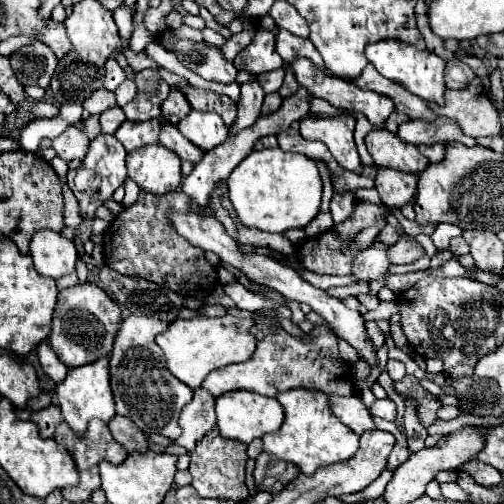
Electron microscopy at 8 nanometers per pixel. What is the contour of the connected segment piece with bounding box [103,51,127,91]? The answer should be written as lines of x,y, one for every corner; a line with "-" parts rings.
115,51
111,54
111,57
105,64
105,79
103,87
108,89
108,91
115,91
120,84
122,84
126,80
125,71
119,66
115,55
121,54
120,51

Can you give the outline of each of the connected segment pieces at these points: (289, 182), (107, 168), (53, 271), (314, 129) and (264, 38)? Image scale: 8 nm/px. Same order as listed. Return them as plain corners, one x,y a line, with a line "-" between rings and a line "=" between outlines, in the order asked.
278,149
252,151
244,161
236,165
228,177
230,201
234,205
236,217
244,227
284,233
288,229
306,227
320,211
322,181
318,167
312,159
300,153
284,153
=
98,135
90,141
90,149
82,161
82,165
74,171
68,171
68,187
78,199
80,213
88,219
96,219
96,209
102,207
112,193
124,183
126,179
126,149
114,135
=
38,231
30,241
30,255
34,259
34,267
40,275
60,279
74,271
78,261
78,251
72,241
64,239
54,231
=
340,113
334,117
306,115
300,121
300,133
306,139
326,143
340,167
348,171
360,171
362,163
354,145
354,125
356,119
350,113
=
260,27
258,33
254,35
252,43
246,49
242,49
238,53
238,57
234,59
234,67
244,69
244,71
254,73
254,75
280,69
284,65
284,61
282,61
282,57
278,57
278,53
274,49
276,31
278,29
266,31

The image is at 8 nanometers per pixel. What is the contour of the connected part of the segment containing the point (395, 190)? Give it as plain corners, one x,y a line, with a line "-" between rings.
378,167
376,175
376,189
380,193
382,203
388,209
400,209
408,201
412,201
416,193
416,175
414,173
404,173
388,167

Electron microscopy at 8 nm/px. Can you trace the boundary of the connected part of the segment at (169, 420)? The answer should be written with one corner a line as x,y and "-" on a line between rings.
136,315
124,317
120,321
120,329
114,339
114,349
110,353
110,385
118,415
132,419
146,435
160,433
170,439
176,439
180,435
180,411
186,403
190,403
194,391
166,369
162,349
154,341
154,337
166,329
166,321

